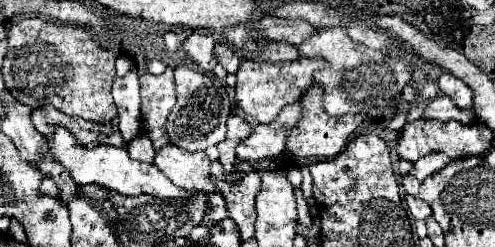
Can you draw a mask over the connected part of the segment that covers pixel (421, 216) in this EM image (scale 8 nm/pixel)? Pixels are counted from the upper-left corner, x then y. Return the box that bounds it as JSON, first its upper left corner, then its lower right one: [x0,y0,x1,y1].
[405,196,431,220]

